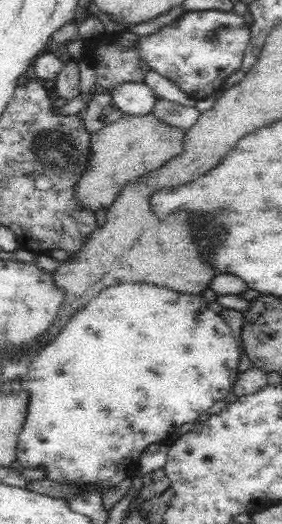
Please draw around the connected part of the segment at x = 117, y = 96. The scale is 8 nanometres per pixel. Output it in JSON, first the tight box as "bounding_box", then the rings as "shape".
{"bounding_box":[109,82,157,116],"shape":[[[125,82],[109,92],[115,106],[124,114],[144,116],[151,112],[156,104],[157,95],[144,82]]]}

